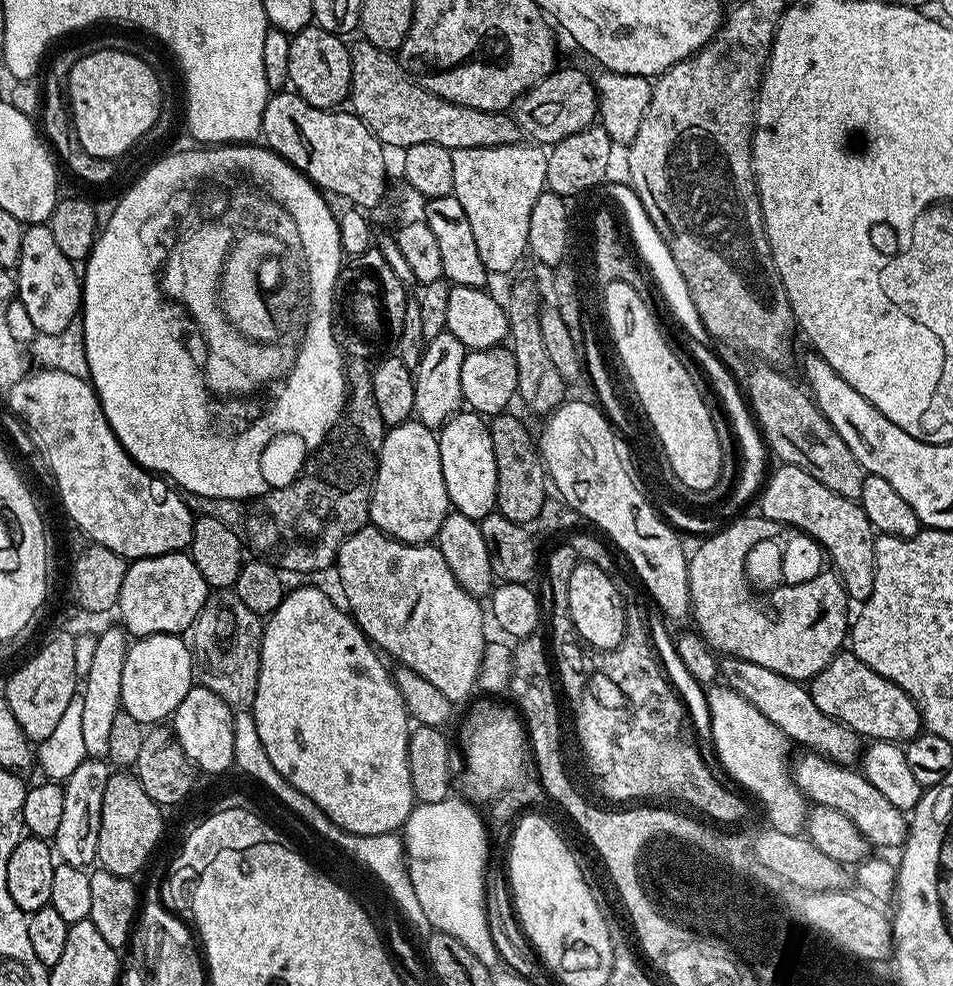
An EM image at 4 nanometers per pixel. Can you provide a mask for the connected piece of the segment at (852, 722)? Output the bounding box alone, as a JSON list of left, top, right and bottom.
[810,650,922,742]

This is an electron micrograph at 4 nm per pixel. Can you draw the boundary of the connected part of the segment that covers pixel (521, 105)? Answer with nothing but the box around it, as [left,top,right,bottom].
[514,67,597,146]

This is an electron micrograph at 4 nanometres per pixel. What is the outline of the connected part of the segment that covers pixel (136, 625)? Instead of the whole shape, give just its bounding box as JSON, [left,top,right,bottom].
[118,551,210,637]

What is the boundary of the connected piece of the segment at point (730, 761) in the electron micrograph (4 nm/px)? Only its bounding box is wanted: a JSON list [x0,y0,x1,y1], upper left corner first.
[707,686,809,834]

